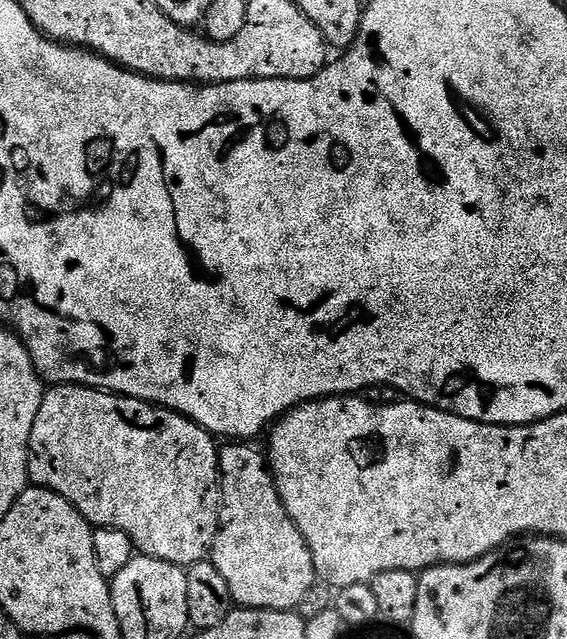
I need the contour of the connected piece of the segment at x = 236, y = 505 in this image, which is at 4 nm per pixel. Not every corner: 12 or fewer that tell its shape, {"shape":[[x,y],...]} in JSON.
{"shape":[[263,451],[220,454],[210,559],[242,608],[317,583]]}

